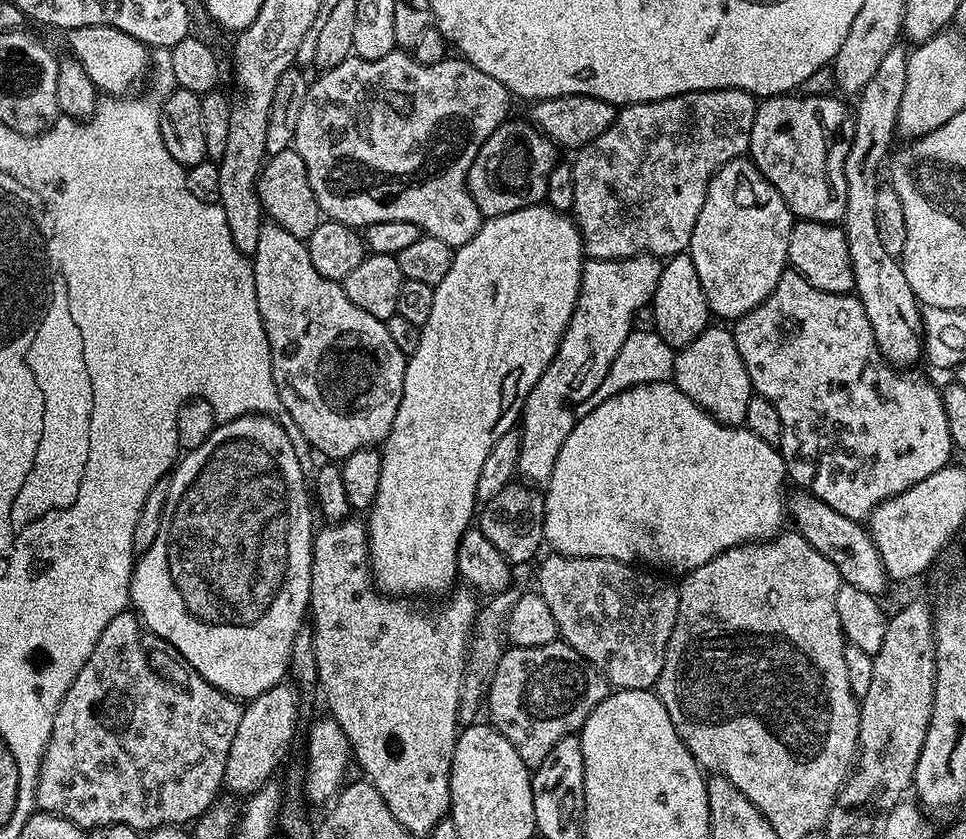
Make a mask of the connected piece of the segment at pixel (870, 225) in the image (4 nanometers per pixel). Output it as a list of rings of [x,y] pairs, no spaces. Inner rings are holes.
[[[903,46],[891,48],[882,58],[877,72],[870,78],[870,82],[859,92],[857,104],[854,104],[854,142],[850,142],[850,154],[846,154],[846,210],[842,227],[844,237],[850,250],[850,266],[852,267],[852,283],[854,295],[862,302],[866,310],[866,318],[870,318],[870,330],[874,330],[876,344],[880,348],[880,355],[893,366],[916,366],[924,356],[924,317],[922,305],[916,299],[914,290],[910,290],[910,282],[906,282],[906,274],[902,270],[899,259],[890,255],[882,247],[882,238],[878,234],[878,218],[875,215],[878,203],[878,190],[882,183],[882,169],[886,164],[886,157],[893,147],[892,138],[896,138],[898,129],[898,106],[902,106],[902,90],[906,90],[906,64],[909,49]]]

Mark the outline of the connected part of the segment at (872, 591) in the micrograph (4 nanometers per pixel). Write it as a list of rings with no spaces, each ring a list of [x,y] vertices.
[[[796,490],[787,497],[786,512],[794,523],[795,531],[800,533],[818,554],[830,558],[838,570],[841,581],[850,586],[858,586],[858,590],[866,590],[866,594],[883,597],[884,587],[890,584],[888,572],[884,569],[882,558],[872,541],[872,533],[861,521],[846,518],[846,514],[838,514],[838,510],[830,510],[826,502],[814,498],[803,490]]]

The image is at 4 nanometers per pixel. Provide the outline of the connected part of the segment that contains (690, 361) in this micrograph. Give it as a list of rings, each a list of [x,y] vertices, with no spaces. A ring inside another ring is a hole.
[[[710,326],[694,342],[675,353],[671,383],[676,385],[686,398],[693,400],[704,412],[708,412],[719,424],[731,428],[743,425],[746,418],[746,406],[752,397],[750,374],[746,374],[746,362],[734,346],[734,338],[727,327]]]

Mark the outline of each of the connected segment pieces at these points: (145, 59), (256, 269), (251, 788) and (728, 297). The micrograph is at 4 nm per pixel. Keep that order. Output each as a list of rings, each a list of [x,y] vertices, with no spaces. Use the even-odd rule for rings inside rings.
[[[86,26],[74,28],[67,33],[68,48],[71,55],[79,64],[84,66],[86,74],[95,82],[101,93],[112,98],[124,98],[135,88],[144,84],[144,79],[150,72],[150,52],[140,41],[135,40],[130,34],[126,34],[117,28],[106,26]]]
[[[271,222],[264,223],[262,230],[258,230],[258,250],[250,259],[252,261],[252,273],[254,274],[254,290],[258,294],[258,310],[262,314],[262,326],[266,330],[266,338],[270,342],[270,362],[274,370],[274,386],[278,386],[278,398],[282,398],[282,406],[286,406],[290,418],[294,418],[294,422],[298,422],[298,430],[302,430],[302,434],[306,434],[306,438],[319,455],[321,452],[324,458],[332,462],[343,462],[347,456],[354,454],[358,450],[362,450],[363,448],[376,448],[377,446],[383,445],[385,438],[390,434],[390,426],[394,426],[394,414],[398,414],[398,402],[402,402],[402,382],[404,381],[404,366],[406,363],[406,358],[402,354],[402,350],[398,350],[398,346],[394,346],[394,338],[390,338],[390,330],[388,329],[387,323],[378,318],[374,318],[374,314],[366,314],[366,310],[361,310],[359,306],[354,306],[354,302],[350,302],[350,298],[346,298],[343,283],[331,280],[330,278],[322,278],[322,274],[318,274],[318,270],[314,270],[314,262],[310,262],[307,243],[298,238],[294,238],[294,234],[290,234],[290,230],[282,230],[282,226]]]
[[[281,682],[243,705],[242,722],[238,722],[238,731],[234,734],[234,742],[230,742],[230,754],[226,758],[223,787],[227,791],[229,788],[232,792],[251,794],[273,779],[272,771],[279,766],[284,747],[296,732],[300,703],[299,691],[291,683]]]
[[[747,155],[739,156],[737,160],[726,162],[716,171],[714,178],[708,184],[708,189],[706,190],[706,202],[702,202],[702,210],[698,210],[698,222],[694,222],[694,234],[690,234],[687,251],[687,255],[691,256],[694,262],[694,270],[698,270],[698,282],[702,282],[702,290],[706,294],[708,311],[713,317],[721,316],[722,319],[728,320],[724,322],[735,322],[748,312],[753,312],[776,289],[778,282],[782,278],[782,274],[789,267],[788,247],[790,246],[790,230],[793,223],[794,217],[792,211],[786,206],[782,194],[778,194],[775,186],[760,173],[758,166]]]

